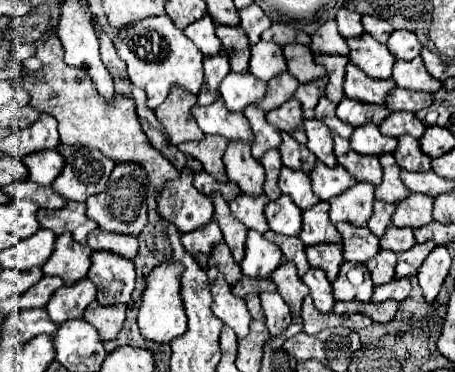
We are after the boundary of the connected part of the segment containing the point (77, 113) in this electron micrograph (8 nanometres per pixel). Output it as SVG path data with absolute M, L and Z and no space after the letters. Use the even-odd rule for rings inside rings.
M56 34L46 36L46 40L38 38L34 46L36 46L34 56L42 62L42 68L36 74L20 76L16 82L22 84L22 88L32 96L30 100L32 108L36 108L38 112L50 112L58 120L58 132L62 144L82 144L86 148L98 148L116 162L122 160L138 162L146 168L150 184L156 190L162 190L166 180L178 178L180 172L172 166L168 158L164 158L148 142L146 134L142 132L132 98L124 94L114 94L114 98L106 102L94 88L94 82L84 68L68 66L64 62L64 48Z

